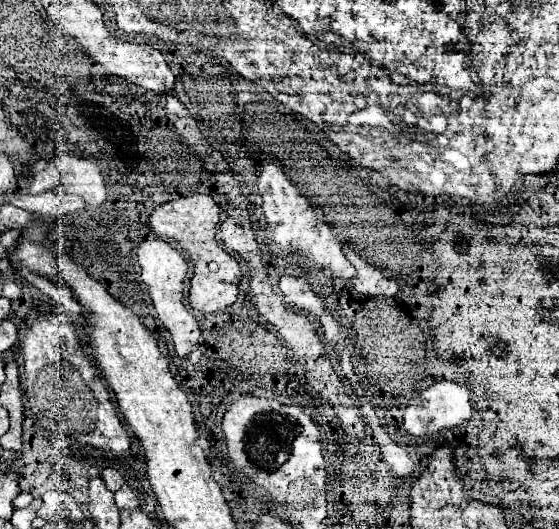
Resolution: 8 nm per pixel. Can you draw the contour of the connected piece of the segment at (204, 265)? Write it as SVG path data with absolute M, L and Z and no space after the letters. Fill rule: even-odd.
M193 194L187 198L159 204L149 218L149 228L155 236L177 240L179 246L189 254L193 264L189 304L199 312L219 312L231 306L239 294L237 288L241 280L239 262L219 246L219 238L213 238L215 234L219 234L221 224L219 212L221 208L215 204L211 196Z

